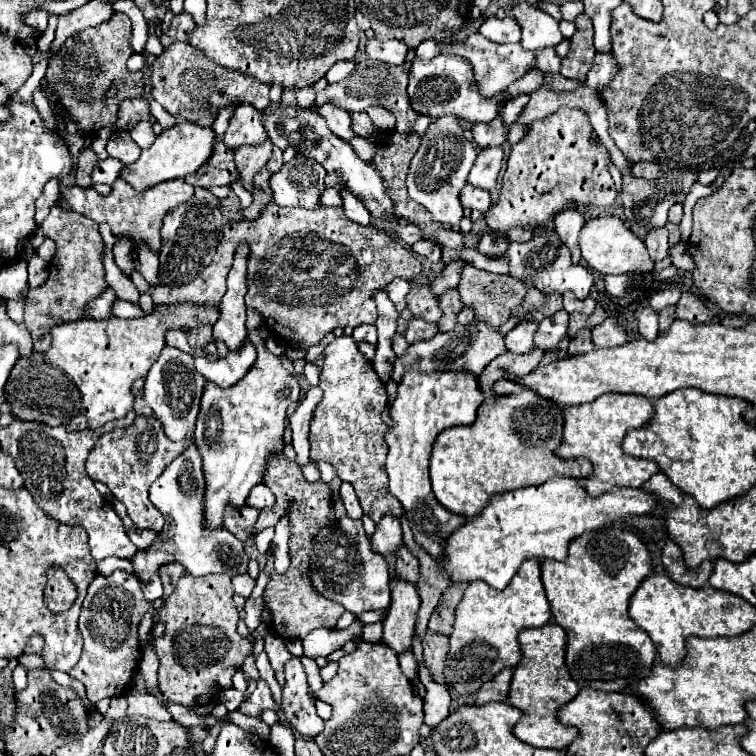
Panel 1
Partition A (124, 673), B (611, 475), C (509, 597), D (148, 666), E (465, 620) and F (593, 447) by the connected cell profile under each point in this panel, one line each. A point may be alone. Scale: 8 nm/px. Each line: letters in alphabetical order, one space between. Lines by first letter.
A
B F
C E
D

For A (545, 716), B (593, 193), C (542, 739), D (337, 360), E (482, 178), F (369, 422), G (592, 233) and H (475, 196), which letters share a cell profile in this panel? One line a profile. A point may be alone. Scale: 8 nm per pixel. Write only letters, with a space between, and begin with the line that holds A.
A C
B
D F
E
G
H

